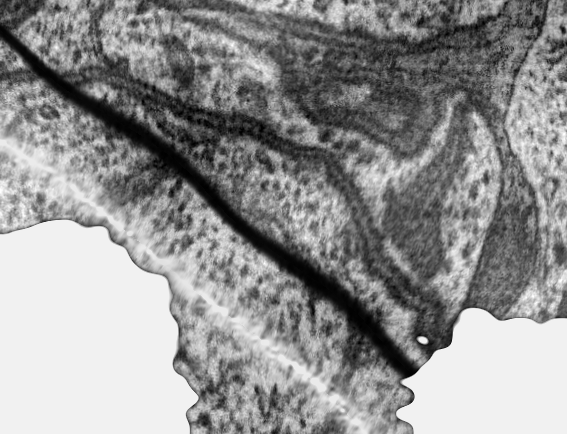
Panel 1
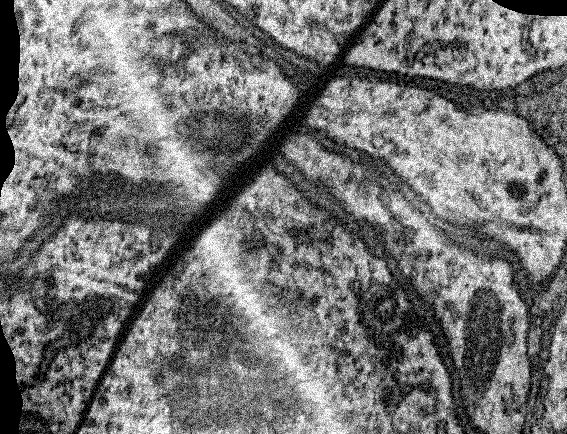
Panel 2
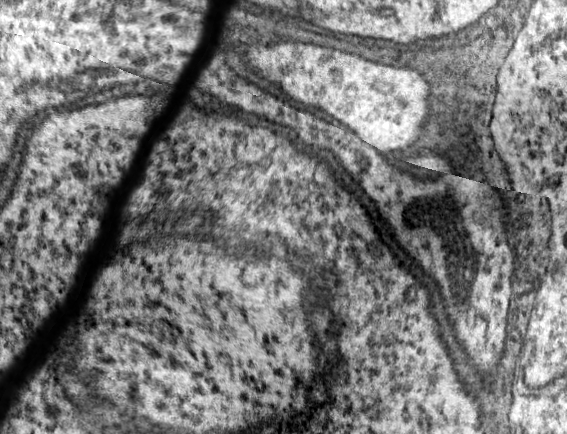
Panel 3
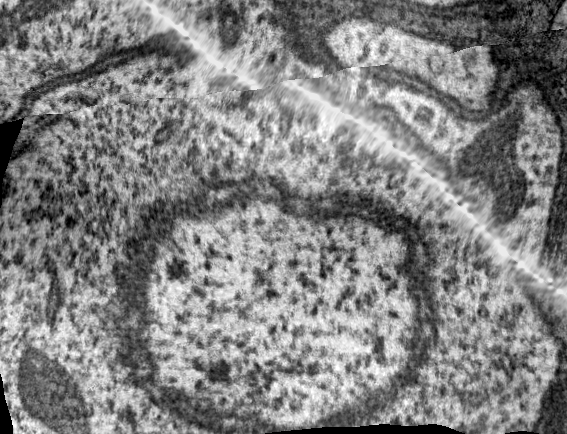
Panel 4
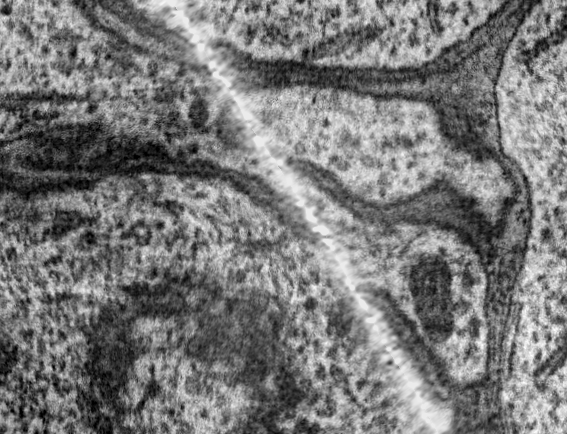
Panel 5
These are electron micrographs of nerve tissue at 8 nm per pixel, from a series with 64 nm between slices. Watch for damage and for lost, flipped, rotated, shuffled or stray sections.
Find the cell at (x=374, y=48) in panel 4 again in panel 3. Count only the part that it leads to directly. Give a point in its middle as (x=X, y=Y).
(x=382, y=104)

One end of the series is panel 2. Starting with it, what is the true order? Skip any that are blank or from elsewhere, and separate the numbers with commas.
2, 5, 3, 4, 1

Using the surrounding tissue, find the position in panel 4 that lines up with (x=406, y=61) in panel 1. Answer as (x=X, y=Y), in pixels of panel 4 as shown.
(x=424, y=13)

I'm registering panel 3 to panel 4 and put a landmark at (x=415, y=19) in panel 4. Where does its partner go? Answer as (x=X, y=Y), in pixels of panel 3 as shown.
(x=372, y=48)

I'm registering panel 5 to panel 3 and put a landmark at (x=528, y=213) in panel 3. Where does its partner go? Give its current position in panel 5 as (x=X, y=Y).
(x=504, y=211)

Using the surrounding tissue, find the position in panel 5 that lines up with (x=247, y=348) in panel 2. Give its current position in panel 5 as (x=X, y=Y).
(x=189, y=372)

